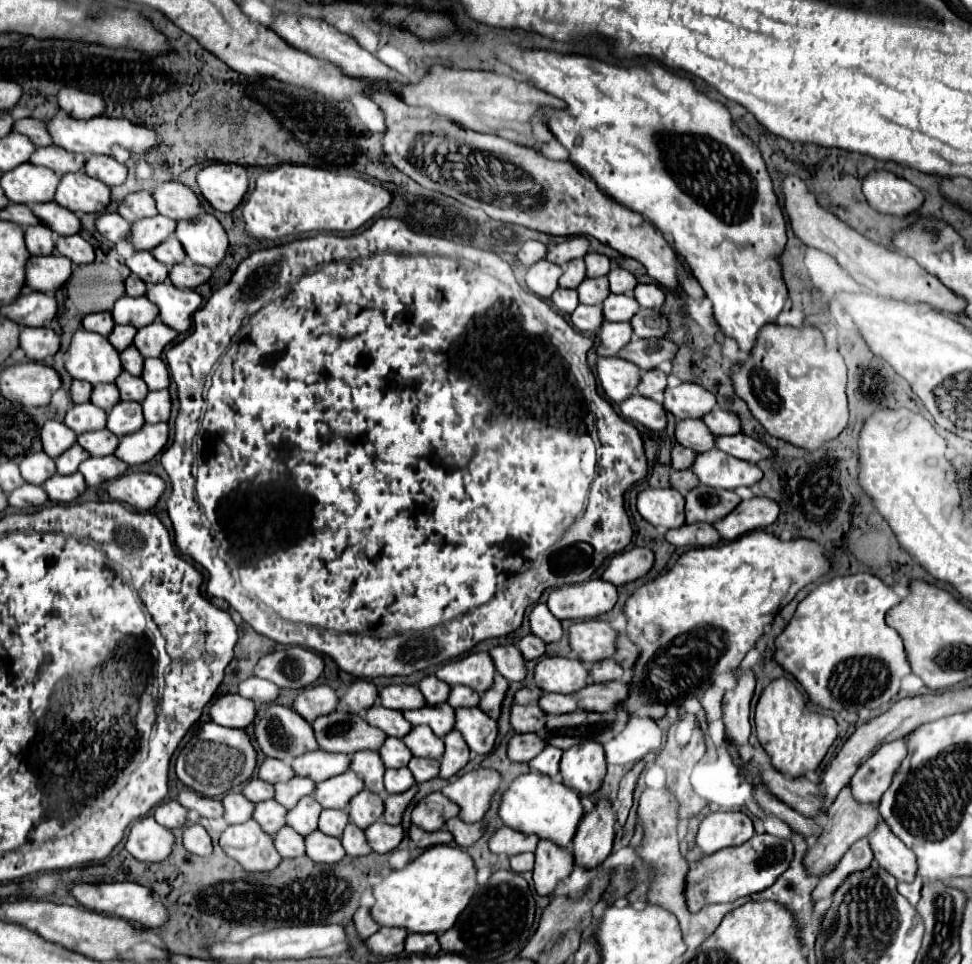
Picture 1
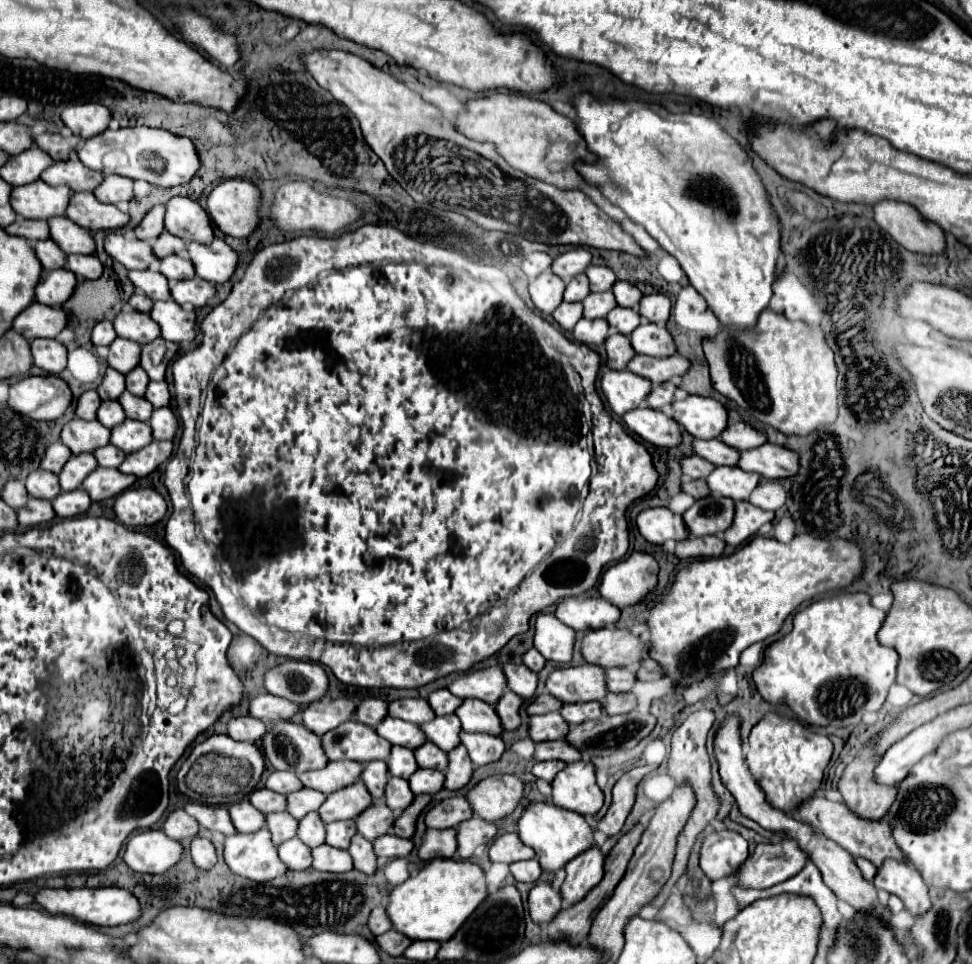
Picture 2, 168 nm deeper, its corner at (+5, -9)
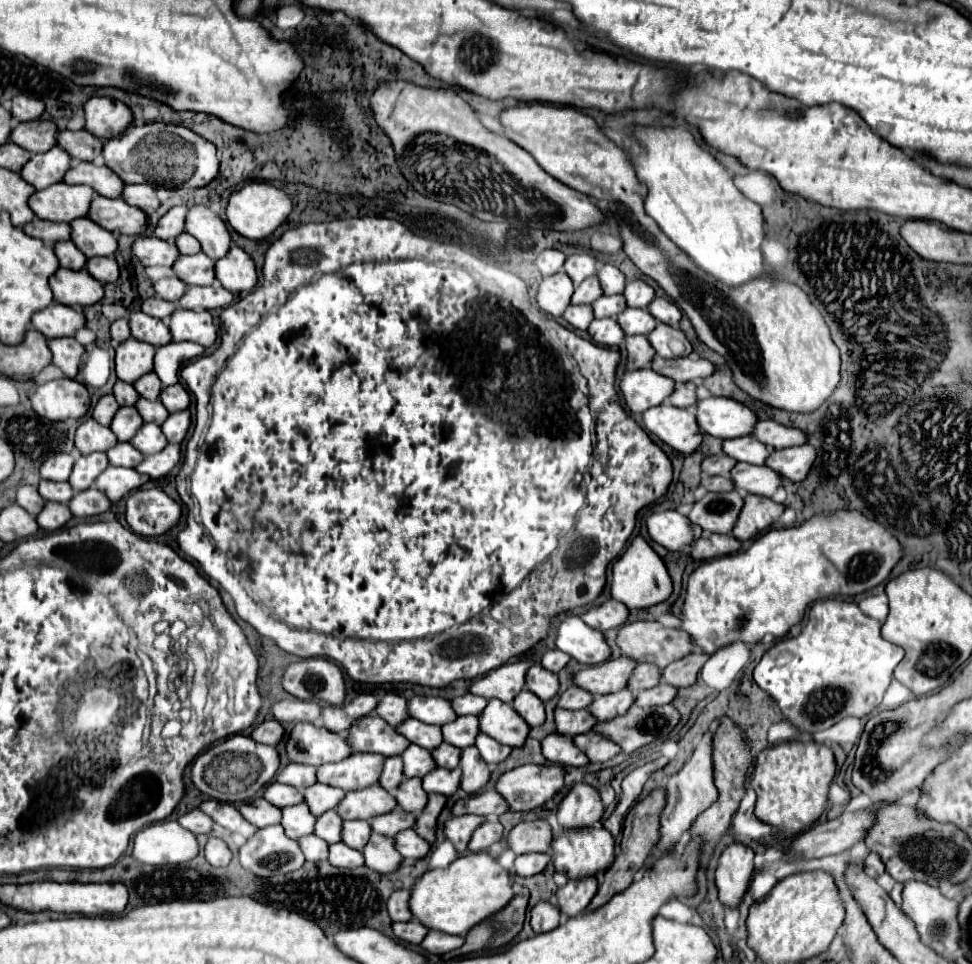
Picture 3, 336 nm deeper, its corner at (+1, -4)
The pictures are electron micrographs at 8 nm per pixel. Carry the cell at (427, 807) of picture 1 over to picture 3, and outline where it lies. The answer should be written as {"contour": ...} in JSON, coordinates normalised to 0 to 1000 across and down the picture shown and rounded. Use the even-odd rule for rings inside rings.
{"contour":[[[498,821],[492,825],[481,825],[479,829],[471,829],[465,835],[465,845],[494,845],[500,850],[514,848],[519,841],[523,841],[521,831],[510,821]]]}

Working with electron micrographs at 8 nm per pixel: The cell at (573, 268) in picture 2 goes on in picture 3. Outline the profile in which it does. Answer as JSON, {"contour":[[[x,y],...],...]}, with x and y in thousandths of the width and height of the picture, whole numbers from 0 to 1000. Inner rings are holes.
{"contour":[[[591,262],[582,267],[580,281],[591,291],[591,296],[597,296],[597,291],[601,291],[603,287],[613,285],[613,269],[605,262]]]}

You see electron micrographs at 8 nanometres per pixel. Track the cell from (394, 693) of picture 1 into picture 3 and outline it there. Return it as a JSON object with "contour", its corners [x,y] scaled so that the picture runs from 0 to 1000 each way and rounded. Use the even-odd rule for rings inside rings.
{"contour":[[[426,721],[420,727],[420,742],[434,750],[444,750],[444,752],[457,752],[469,746],[469,740],[465,740],[465,731],[461,725],[436,723],[436,721]]]}

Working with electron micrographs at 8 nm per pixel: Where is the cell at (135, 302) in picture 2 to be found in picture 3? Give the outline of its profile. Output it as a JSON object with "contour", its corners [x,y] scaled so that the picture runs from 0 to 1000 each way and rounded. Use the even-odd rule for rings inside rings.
{"contour":[[[154,308],[146,314],[146,323],[156,327],[156,329],[163,329],[163,331],[173,331],[179,323],[179,314],[173,314],[169,310],[163,310],[163,308]]]}

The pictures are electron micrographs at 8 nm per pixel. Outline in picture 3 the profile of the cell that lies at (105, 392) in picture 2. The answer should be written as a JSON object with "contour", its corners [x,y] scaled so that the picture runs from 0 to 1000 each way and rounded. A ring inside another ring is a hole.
{"contour":[[[119,395],[119,399],[117,399],[117,412],[119,412],[119,416],[121,416],[121,420],[138,420],[140,418],[140,414],[144,412],[142,408],[140,408],[140,404],[138,404],[138,399],[132,399],[132,397],[128,397],[128,395]]]}

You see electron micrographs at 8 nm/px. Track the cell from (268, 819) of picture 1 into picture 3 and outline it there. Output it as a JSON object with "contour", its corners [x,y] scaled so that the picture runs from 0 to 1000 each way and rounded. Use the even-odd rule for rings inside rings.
{"contour":[[[313,833],[290,839],[288,856],[292,858],[292,862],[298,870],[319,866],[323,862],[323,854],[325,854],[325,848],[321,848],[321,843],[317,843],[317,835],[313,835]]]}

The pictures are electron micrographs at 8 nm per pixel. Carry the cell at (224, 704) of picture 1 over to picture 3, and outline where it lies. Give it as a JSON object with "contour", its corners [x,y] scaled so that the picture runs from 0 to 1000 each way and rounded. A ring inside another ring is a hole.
{"contour":[[[278,746],[278,748],[270,748],[267,752],[263,752],[257,760],[257,765],[265,771],[276,771],[276,773],[284,773],[290,765],[292,765],[292,754],[284,748],[284,746]]]}

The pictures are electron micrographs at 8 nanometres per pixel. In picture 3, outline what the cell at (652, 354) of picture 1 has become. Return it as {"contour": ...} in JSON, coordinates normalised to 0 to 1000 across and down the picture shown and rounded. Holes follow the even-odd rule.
{"contour":[[[708,368],[708,370],[700,370],[700,372],[673,370],[669,381],[675,387],[693,393],[695,397],[706,397],[712,393],[724,393],[724,391],[733,389],[733,385],[735,385],[735,379],[730,374],[716,370],[716,368]]]}

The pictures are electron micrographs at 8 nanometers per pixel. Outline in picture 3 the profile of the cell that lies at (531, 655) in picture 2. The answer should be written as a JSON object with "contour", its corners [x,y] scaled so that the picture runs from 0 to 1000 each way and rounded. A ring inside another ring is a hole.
{"contour":[[[564,673],[564,675],[558,679],[556,690],[558,690],[560,694],[566,694],[568,698],[574,698],[584,686],[586,686],[586,682],[584,682],[582,677],[572,675],[572,673]]]}

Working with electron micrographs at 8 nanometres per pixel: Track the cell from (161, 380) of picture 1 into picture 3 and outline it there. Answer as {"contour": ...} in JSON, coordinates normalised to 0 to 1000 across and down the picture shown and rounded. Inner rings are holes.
{"contour":[[[181,397],[181,399],[175,399],[175,401],[169,401],[165,406],[165,416],[169,418],[169,422],[179,428],[179,426],[187,426],[195,420],[195,410],[191,408],[191,404]]]}

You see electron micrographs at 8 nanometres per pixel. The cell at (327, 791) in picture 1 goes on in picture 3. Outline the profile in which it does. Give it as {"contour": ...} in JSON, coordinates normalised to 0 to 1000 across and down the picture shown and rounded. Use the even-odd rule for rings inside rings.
{"contour":[[[381,814],[370,821],[358,821],[348,833],[346,843],[350,850],[383,850],[407,837],[407,829],[391,814]]]}

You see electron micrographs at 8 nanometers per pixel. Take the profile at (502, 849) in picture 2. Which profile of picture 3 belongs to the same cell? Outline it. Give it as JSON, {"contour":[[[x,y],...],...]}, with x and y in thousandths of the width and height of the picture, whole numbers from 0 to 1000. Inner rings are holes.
{"contour":[[[560,850],[537,852],[521,868],[523,879],[531,887],[539,885],[562,885],[566,881],[566,856]]]}

